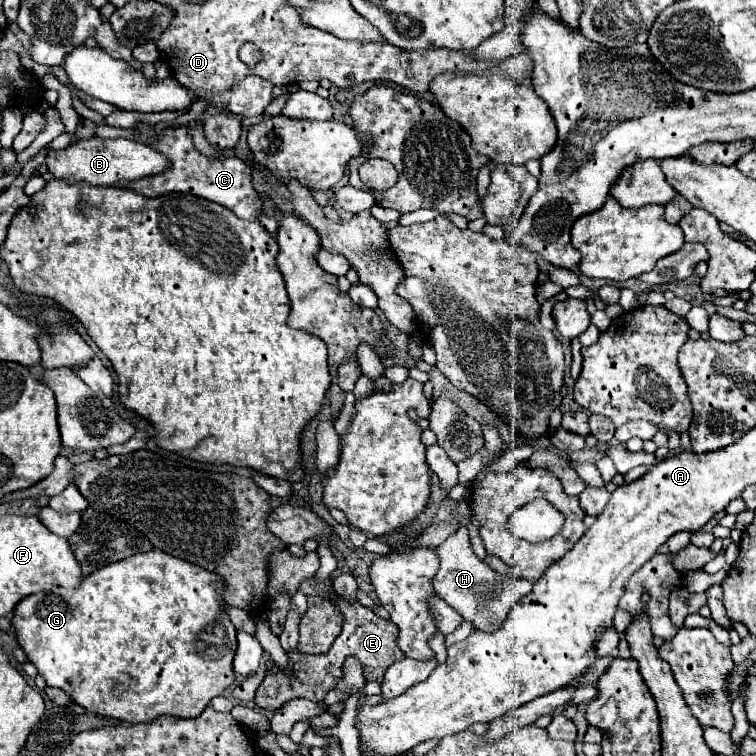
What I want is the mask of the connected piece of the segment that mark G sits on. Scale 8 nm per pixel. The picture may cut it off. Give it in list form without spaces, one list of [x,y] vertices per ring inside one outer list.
[[[151,550],[145,554],[135,554],[131,558],[125,558],[123,562],[115,562],[109,566],[103,566],[95,574],[89,574],[83,578],[83,582],[77,588],[61,588],[53,586],[49,592],[39,592],[23,598],[15,610],[13,610],[13,628],[19,646],[27,654],[29,662],[33,662],[39,670],[39,676],[47,682],[51,688],[63,690],[75,704],[83,706],[85,710],[95,712],[97,716],[107,716],[107,718],[117,718],[129,724],[139,724],[139,722],[151,722],[157,716],[169,714],[169,716],[179,716],[179,718],[195,718],[199,716],[209,702],[219,696],[225,688],[233,684],[233,656],[237,650],[237,640],[235,640],[235,626],[231,624],[227,612],[221,606],[221,590],[223,590],[223,580],[217,574],[211,574],[203,570],[201,566],[183,562],[175,556],[169,556],[161,550]]]

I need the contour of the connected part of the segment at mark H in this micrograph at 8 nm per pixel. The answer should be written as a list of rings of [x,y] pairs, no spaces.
[[[461,525],[455,534],[451,534],[439,548],[437,548],[441,566],[435,574],[435,592],[443,598],[453,610],[457,610],[465,620],[473,624],[475,630],[491,632],[499,630],[503,618],[509,614],[511,606],[519,602],[525,594],[531,592],[533,582],[517,580],[517,578],[503,578],[491,566],[481,562],[471,548],[469,532],[465,525]]]

